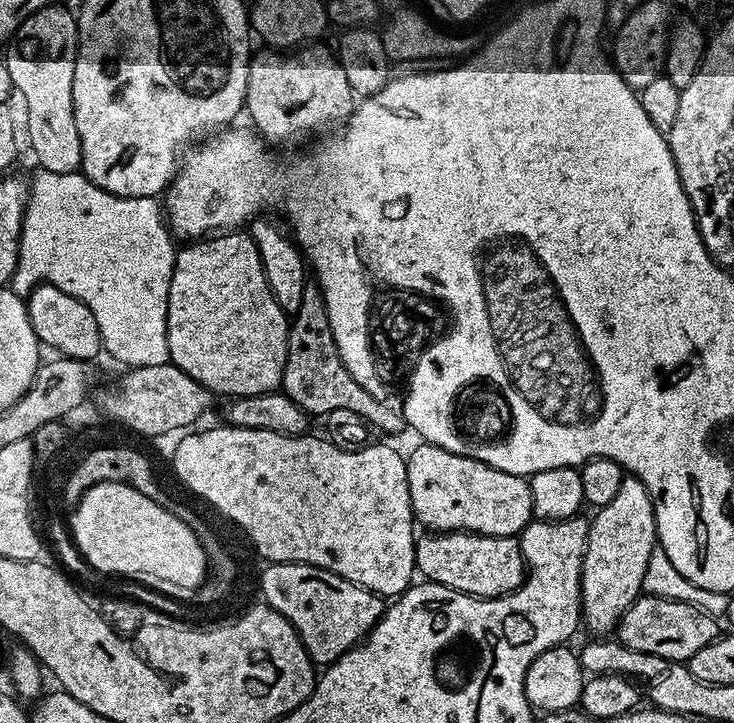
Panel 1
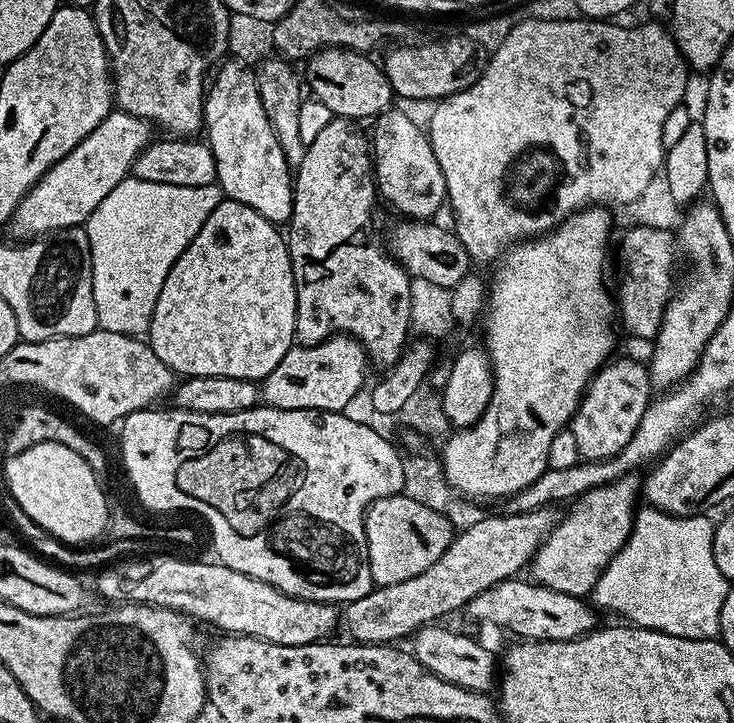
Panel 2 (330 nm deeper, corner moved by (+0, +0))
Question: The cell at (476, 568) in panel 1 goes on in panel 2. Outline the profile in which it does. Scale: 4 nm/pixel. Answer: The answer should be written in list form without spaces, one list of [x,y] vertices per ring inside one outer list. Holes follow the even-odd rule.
[[[403,494],[375,500],[364,516],[364,529],[370,574],[373,585],[376,586],[406,582],[406,578],[415,578],[417,574],[422,574],[422,570],[434,566],[434,562],[442,558],[454,535],[453,526],[447,516],[438,510],[430,510]]]

